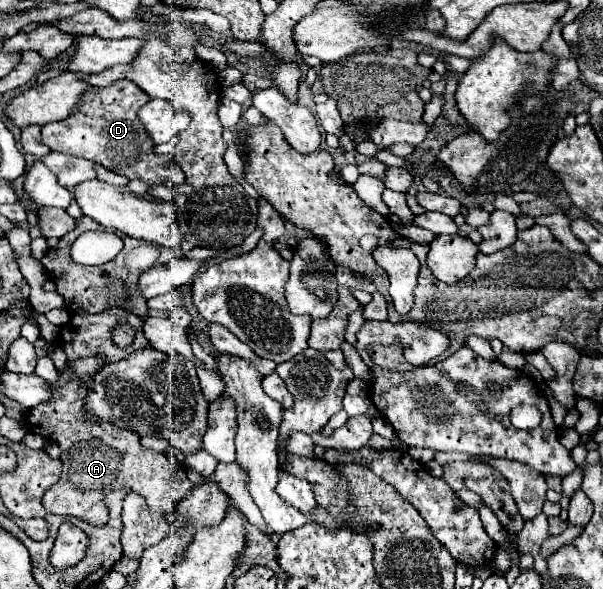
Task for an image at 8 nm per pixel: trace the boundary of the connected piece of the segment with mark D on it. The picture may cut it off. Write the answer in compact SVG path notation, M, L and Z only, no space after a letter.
M118 80L108 88L92 88L84 96L84 104L80 110L60 122L52 122L42 126L42 140L50 150L88 158L92 162L102 164L116 174L126 176L128 180L138 178L146 184L180 184L184 180L184 172L172 154L154 154L154 142L150 142L142 122L138 120L138 110L150 98L146 92L130 80Z

